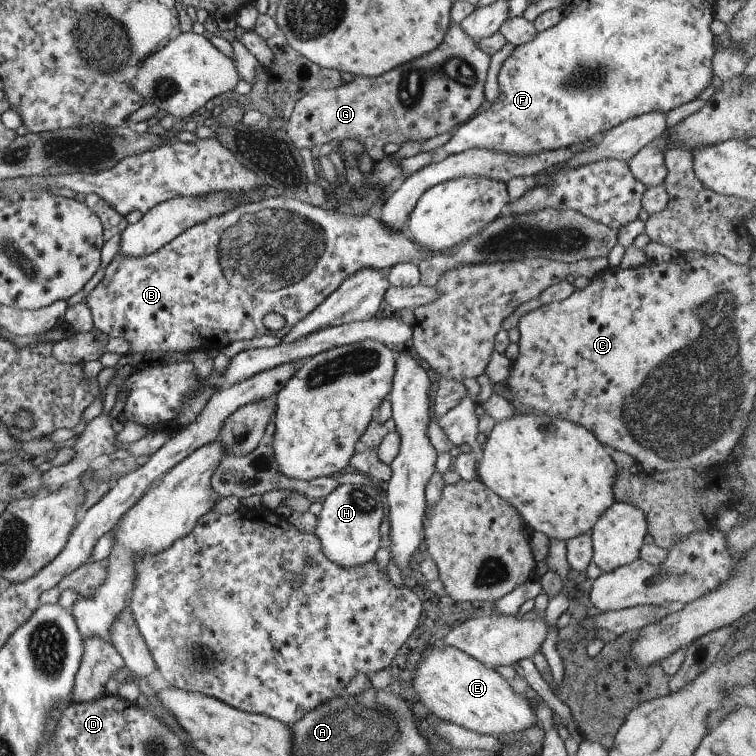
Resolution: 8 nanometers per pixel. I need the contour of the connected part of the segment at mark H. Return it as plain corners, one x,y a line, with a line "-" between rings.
340,484
320,501
322,508
315,520
313,534
319,540
325,558
341,568
369,562
380,546
379,524
383,518
380,489
369,485

